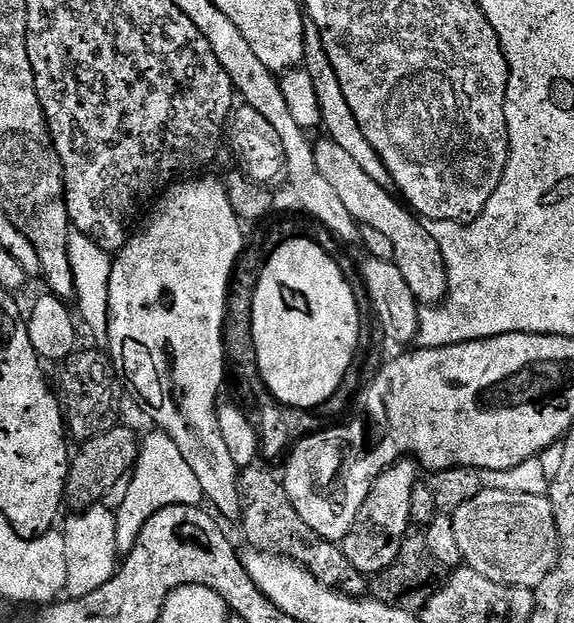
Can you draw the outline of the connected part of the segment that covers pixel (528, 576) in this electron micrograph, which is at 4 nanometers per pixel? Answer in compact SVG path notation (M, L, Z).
M485 490L460 506L452 514L456 543L460 548L465 567L484 574L497 584L509 584L511 588L533 590L555 564L558 555L558 532L552 512L552 504L547 495L512 494L508 490Z

